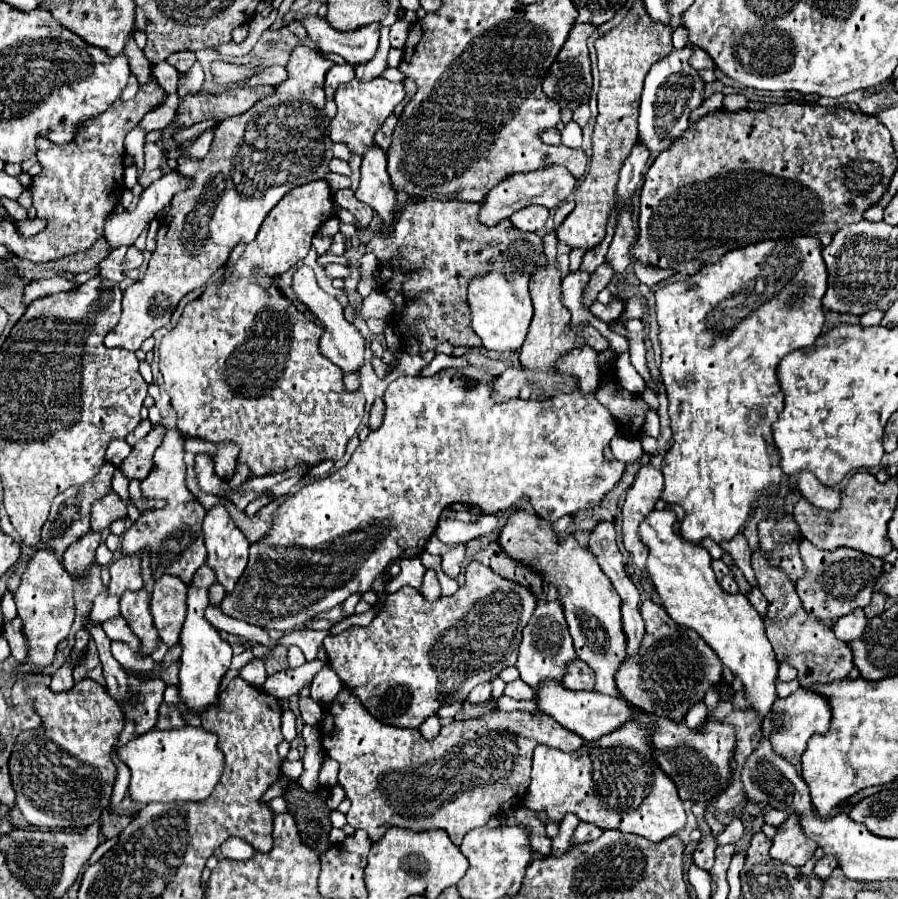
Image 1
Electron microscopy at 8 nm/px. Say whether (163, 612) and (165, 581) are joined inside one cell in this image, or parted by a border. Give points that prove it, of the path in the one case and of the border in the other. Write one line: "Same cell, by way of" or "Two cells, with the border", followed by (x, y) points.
Same cell, by way of (159, 609), (169, 599)

